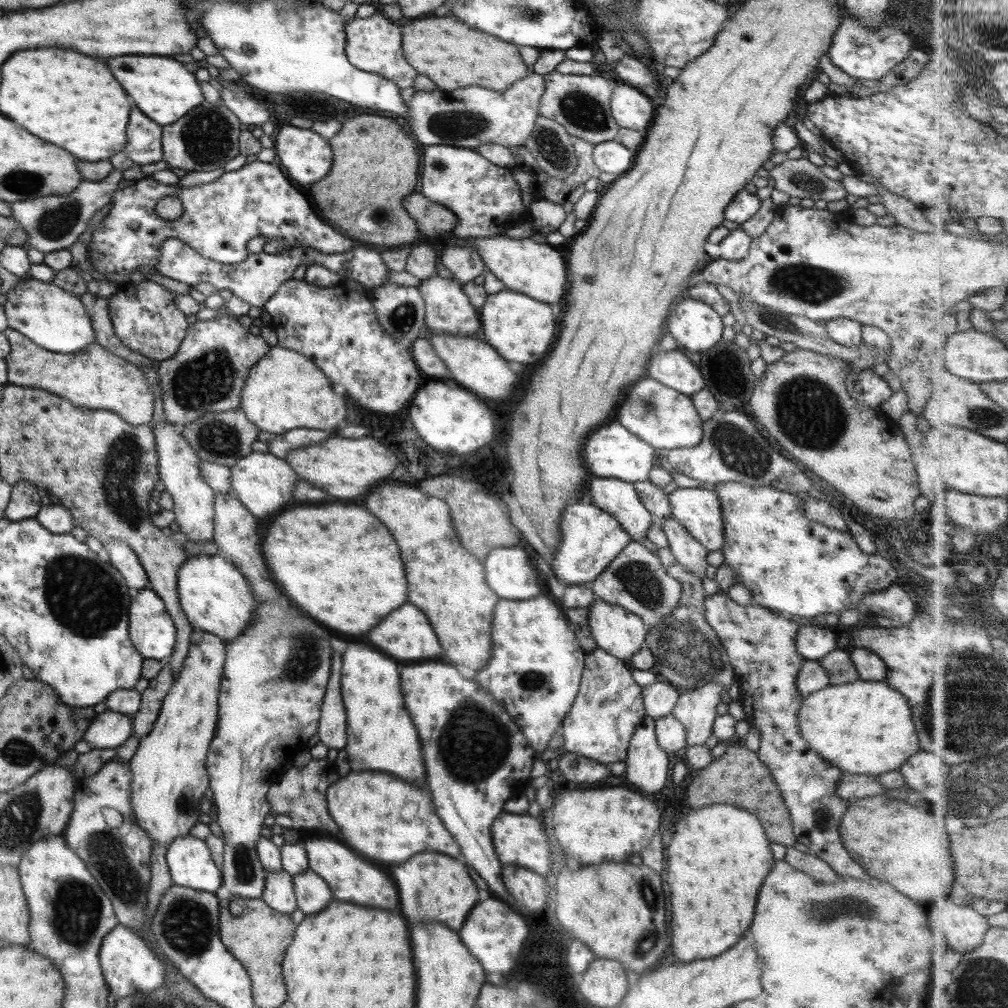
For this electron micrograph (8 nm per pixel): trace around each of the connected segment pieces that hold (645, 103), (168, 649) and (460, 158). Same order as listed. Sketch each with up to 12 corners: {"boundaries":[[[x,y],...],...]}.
{"boundaries":[[[618,82],[609,109],[618,128],[645,132],[656,102]],[[148,588],[132,594],[128,637],[143,659],[164,662],[176,628]],[[425,146],[421,195],[458,239],[526,220],[512,168],[475,150]]]}

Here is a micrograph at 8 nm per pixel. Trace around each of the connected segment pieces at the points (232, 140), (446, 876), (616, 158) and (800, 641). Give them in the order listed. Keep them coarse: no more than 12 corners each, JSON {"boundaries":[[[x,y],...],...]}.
{"boundaries":[[[207,101],[162,128],[169,168],[209,172],[239,154],[239,120]],[[411,856],[389,874],[409,924],[458,932],[479,901],[462,860]],[[611,139],[594,144],[601,172],[622,175],[633,154]],[[801,625],[795,639],[805,661],[836,649],[836,633],[826,626]]]}

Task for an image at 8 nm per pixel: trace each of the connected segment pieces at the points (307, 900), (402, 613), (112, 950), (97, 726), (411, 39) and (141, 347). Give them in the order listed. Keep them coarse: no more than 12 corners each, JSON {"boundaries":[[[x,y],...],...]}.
{"boundaries":[[[308,868],[292,875],[297,908],[319,912],[332,899],[327,883]],[[403,604],[367,634],[395,660],[442,653],[421,610]],[[119,924],[98,950],[115,998],[164,984],[164,968],[145,940]],[[106,708],[94,714],[82,740],[91,749],[116,749],[132,717]],[[451,15],[401,21],[405,62],[443,91],[503,92],[517,47]],[[145,279],[110,288],[113,333],[167,360],[189,320],[173,292]]]}

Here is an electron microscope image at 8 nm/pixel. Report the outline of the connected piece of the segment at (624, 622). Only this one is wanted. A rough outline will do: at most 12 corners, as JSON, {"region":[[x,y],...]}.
{"region":[[596,597],[587,609],[597,648],[627,663],[645,646],[638,616]]}

